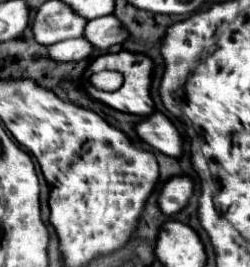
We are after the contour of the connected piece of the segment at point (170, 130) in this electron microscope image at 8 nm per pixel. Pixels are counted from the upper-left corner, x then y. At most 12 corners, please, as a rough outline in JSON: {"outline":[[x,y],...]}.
{"outline":[[152,113],[134,131],[152,149],[180,157],[182,137],[166,115]]}

